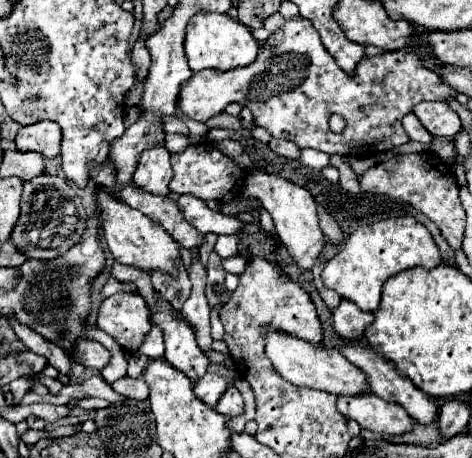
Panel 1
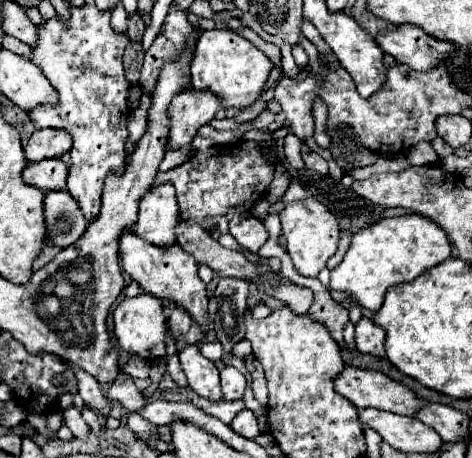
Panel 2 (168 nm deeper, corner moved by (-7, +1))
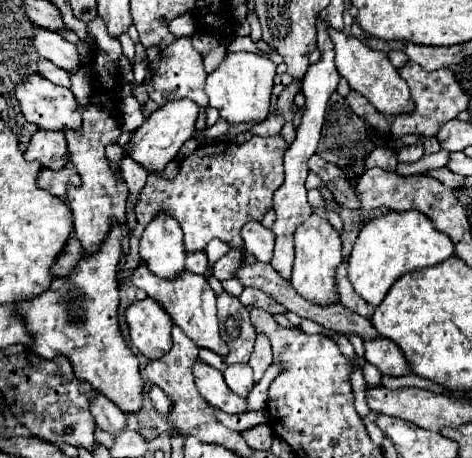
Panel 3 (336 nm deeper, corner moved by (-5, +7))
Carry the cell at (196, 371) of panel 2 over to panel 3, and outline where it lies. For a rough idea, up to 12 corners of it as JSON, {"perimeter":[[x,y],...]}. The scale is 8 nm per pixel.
{"perimeter":[[193,366],[197,390],[213,408],[247,412],[247,400],[229,390],[221,370]]}

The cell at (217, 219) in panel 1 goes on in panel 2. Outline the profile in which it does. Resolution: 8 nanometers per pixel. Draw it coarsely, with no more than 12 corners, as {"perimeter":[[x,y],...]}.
{"perimeter":[[237,214],[229,234],[249,252],[257,252],[269,238],[255,216]]}

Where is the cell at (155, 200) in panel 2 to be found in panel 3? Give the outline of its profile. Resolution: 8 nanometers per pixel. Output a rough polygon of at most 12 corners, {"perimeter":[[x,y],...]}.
{"perimeter":[[171,216],[145,226],[143,264],[163,280],[185,272],[183,232]]}

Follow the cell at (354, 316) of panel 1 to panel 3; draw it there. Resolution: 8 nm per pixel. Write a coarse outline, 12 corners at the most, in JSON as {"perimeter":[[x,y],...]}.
{"perimeter":[[391,340],[365,342],[365,358],[383,376],[411,374]]}

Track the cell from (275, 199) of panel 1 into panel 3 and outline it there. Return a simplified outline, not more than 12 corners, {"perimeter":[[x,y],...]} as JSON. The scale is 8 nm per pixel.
{"perimeter":[[319,214],[295,232],[291,284],[309,302],[339,302],[339,232]]}

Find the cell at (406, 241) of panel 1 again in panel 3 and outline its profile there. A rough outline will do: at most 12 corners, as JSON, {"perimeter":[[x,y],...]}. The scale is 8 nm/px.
{"perimeter":[[417,210],[361,228],[349,280],[379,306],[405,272],[443,262],[453,242]]}

